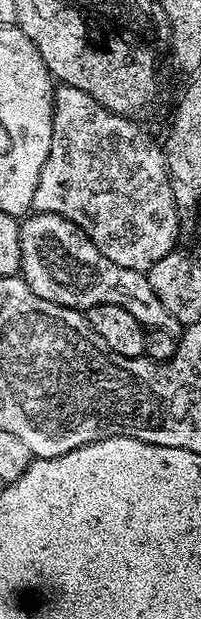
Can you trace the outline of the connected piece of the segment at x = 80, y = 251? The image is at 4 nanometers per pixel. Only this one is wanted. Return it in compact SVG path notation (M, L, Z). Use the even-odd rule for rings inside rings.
M37 213L22 218L23 226L17 229L17 249L19 245L19 265L21 276L36 297L49 303L57 303L66 309L86 311L98 305L125 307L133 319L143 313L140 322L145 329L161 329L180 336L183 326L161 303L146 272L135 277L137 270L118 266L107 259L87 236L85 230L74 225L69 219L56 213Z

